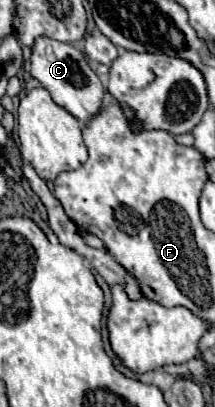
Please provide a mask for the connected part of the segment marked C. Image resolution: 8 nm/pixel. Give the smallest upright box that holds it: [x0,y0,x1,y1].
[31,37,105,123]

